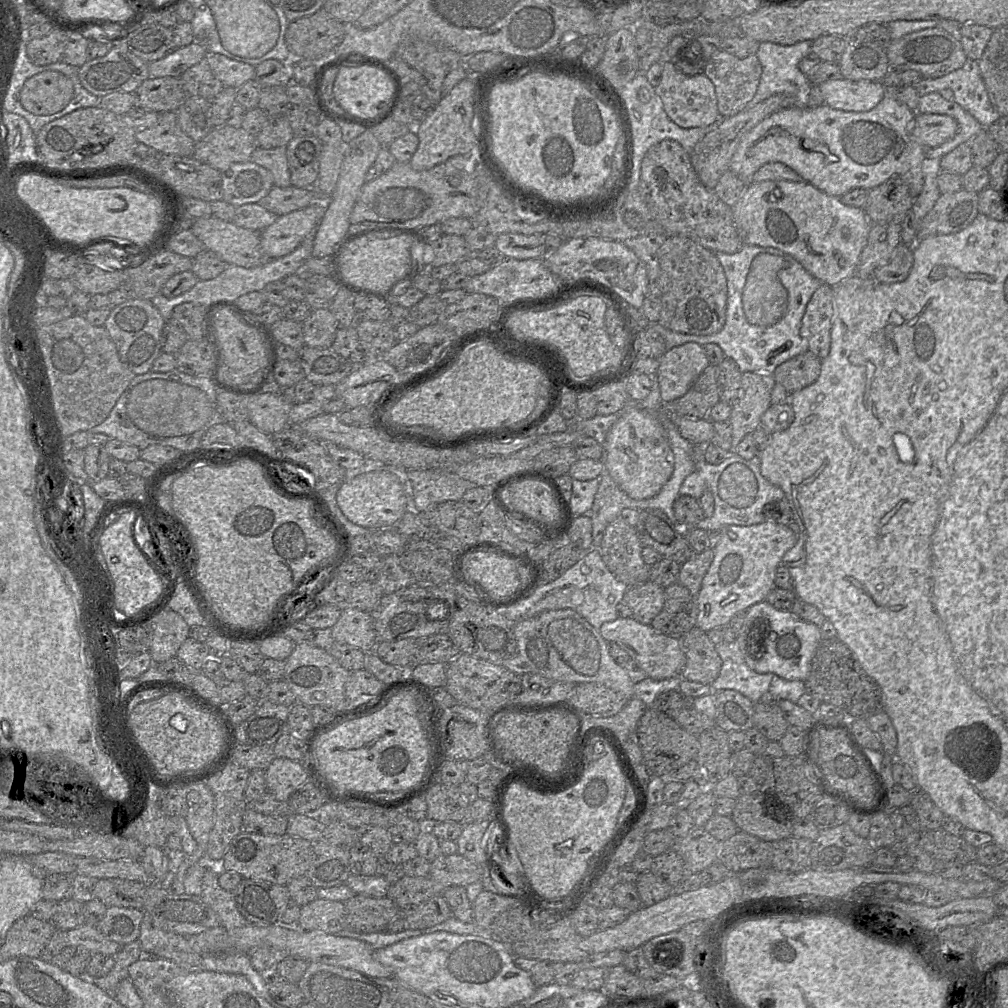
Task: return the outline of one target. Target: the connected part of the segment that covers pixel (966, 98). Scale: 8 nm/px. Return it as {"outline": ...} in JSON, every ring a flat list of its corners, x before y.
{"outline":[[967,59,960,69,938,78,922,78,914,86,920,96,942,89,952,90,953,101,969,112,984,128,1000,117,989,100,979,60]]}

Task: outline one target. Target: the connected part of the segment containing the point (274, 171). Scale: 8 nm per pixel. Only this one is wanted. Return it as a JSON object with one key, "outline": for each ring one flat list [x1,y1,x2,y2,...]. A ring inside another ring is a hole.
{"outline":[[257,147,250,160,271,172,275,186,287,187,291,185,286,147]]}

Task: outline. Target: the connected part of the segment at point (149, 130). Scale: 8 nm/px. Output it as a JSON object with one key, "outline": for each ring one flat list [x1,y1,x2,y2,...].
{"outline":[[175,111,159,112,157,121,150,127,138,129,135,138,158,154,193,155,195,142,181,129]]}

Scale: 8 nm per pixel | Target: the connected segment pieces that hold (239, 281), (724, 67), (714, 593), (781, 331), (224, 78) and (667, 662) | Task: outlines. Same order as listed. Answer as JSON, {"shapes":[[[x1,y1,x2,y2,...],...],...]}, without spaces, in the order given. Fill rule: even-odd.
{"shapes":[[[314,232,293,252,285,256,276,259,265,259,261,264,249,268,227,264,225,269,218,276,210,280,198,280,190,290,179,296,166,298,159,294,150,300,150,302,166,321,171,319,174,308,183,303,199,304,206,308,208,305,219,301,235,302,239,297,245,294,261,292,265,286,271,282,283,281,290,275,302,273,305,261,312,255,313,242]],[[720,50,703,62,704,74,715,87,720,116,730,117,745,109,757,91,762,74,757,56,738,58]],[[773,521,750,526,726,526,714,548,714,558,701,589,695,596,697,627,705,632,722,628,739,612,767,599,775,588,775,574,782,558,797,543,798,536,788,527]],[[744,244,734,254,716,252,715,255,723,267,727,280,727,308,723,328,711,335,693,335,673,331,660,323,651,324,654,324,655,330,664,338,666,350,689,342,695,342,701,346,714,343,722,349,725,357,736,362,742,373,773,375,777,366,808,350,807,341,801,336,802,319,808,302,822,283,794,257,777,248]],[[209,53,205,57,215,77,224,87,239,88,255,78,255,66,226,57,219,53]],[[632,617,605,622,599,632,607,642,614,642,625,650,647,677,655,680,681,677,685,666,685,652,678,635,663,635,654,630,650,624,639,623]]]}

